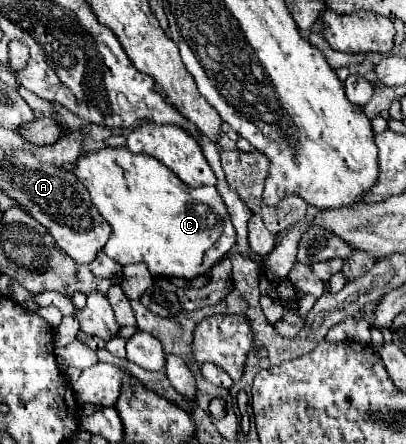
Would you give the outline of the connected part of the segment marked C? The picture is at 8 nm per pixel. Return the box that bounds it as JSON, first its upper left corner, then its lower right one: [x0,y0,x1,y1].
[74,147,236,279]

